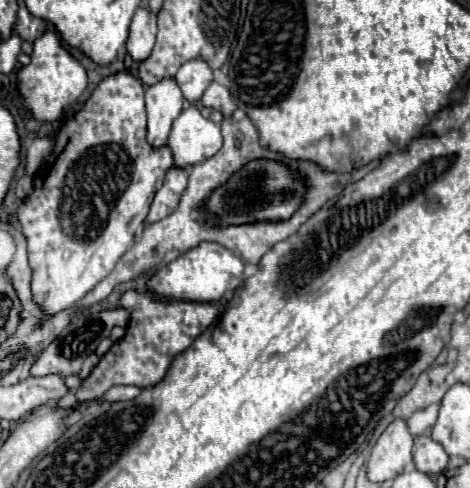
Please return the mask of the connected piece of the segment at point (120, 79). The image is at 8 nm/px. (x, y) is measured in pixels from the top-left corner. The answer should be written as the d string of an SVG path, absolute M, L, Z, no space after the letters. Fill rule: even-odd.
M114 73L104 77L92 91L84 107L64 123L54 135L54 147L48 159L34 175L32 193L18 207L18 221L28 239L28 259L32 267L32 295L44 313L58 313L78 303L96 287L128 251L136 227L144 223L164 175L174 167L174 155L168 147L152 147L146 141L144 87L136 75Z

